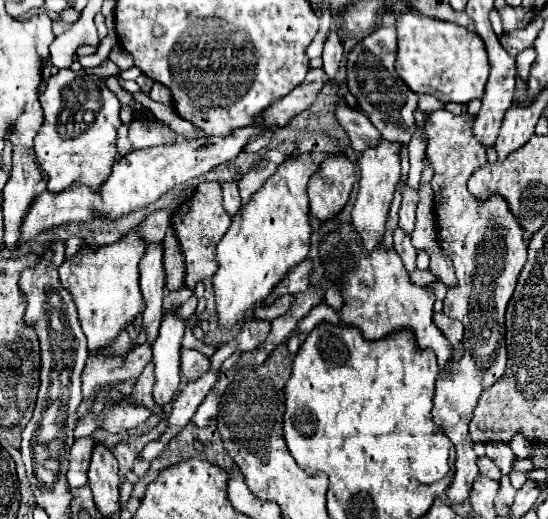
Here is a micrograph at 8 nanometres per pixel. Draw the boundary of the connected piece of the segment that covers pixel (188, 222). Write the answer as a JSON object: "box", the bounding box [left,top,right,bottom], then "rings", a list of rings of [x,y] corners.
{"box":[171,182,231,288],"rings":[[[203,182],[195,188],[193,196],[181,204],[181,208],[175,210],[171,218],[175,236],[181,244],[183,256],[185,256],[185,286],[195,288],[197,282],[203,278],[209,278],[217,272],[215,264],[215,246],[221,240],[221,236],[231,226],[231,216],[223,208],[221,198],[221,184],[219,182]]]}

